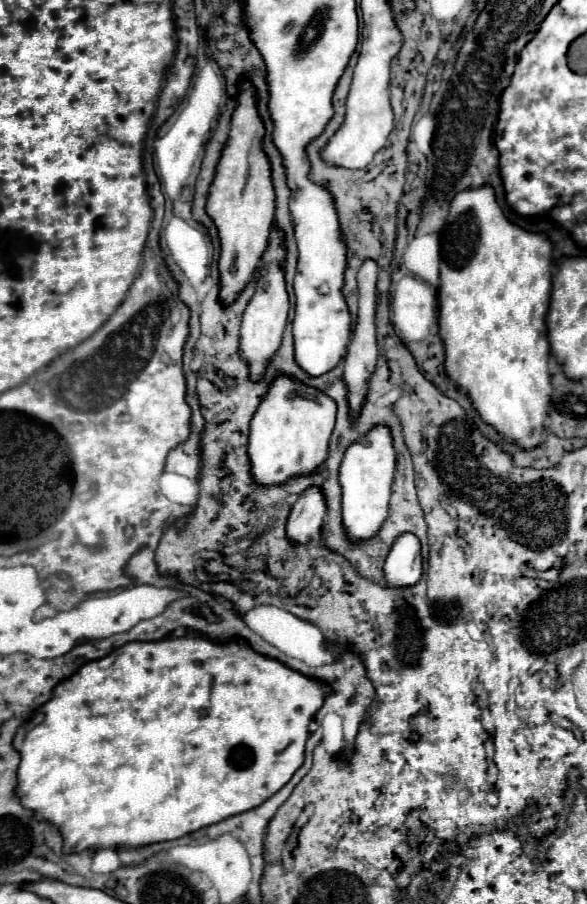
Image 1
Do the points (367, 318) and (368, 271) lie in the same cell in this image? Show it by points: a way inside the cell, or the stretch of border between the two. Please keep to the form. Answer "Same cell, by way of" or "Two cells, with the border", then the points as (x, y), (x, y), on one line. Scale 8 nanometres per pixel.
Same cell, by way of (367, 295)

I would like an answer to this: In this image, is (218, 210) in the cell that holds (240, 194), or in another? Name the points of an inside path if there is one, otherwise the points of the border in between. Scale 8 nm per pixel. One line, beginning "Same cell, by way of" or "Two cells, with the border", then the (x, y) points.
Same cell, by way of (231, 206)

